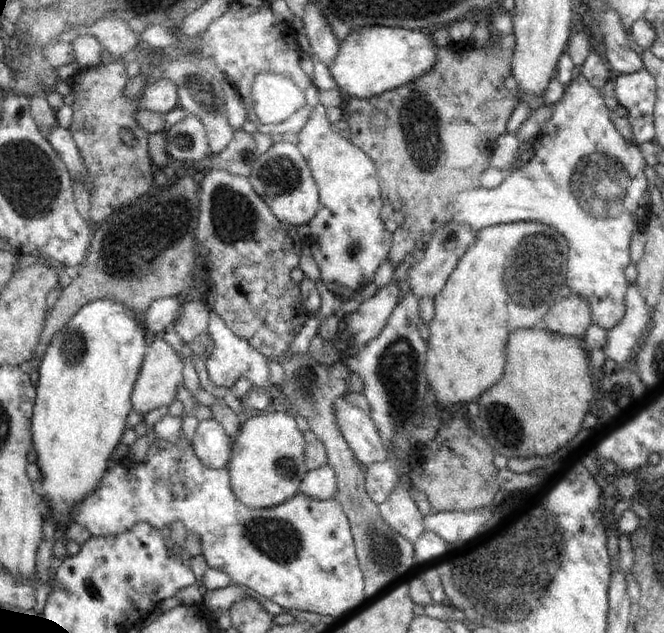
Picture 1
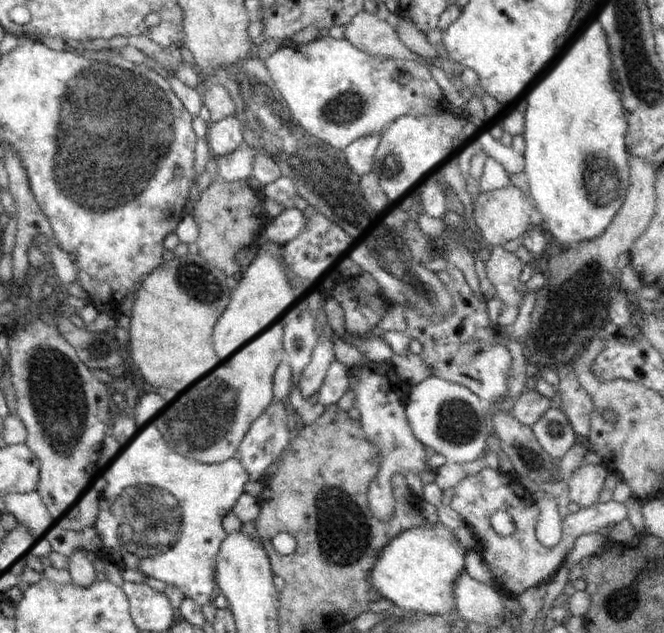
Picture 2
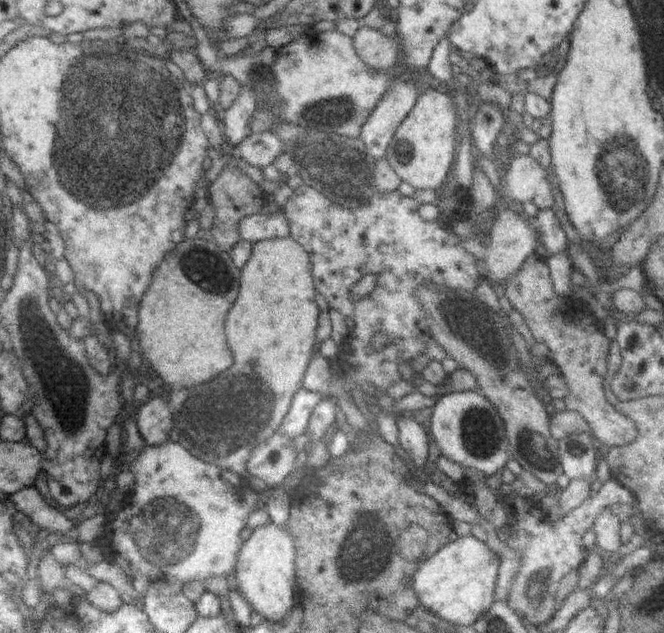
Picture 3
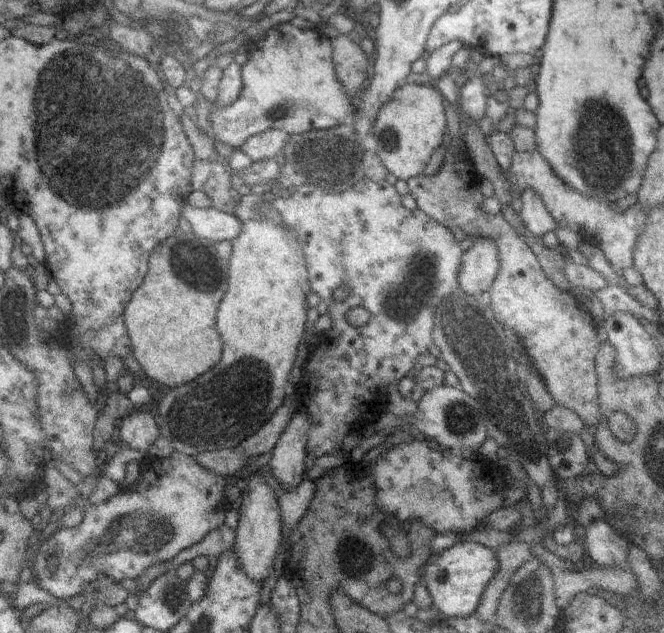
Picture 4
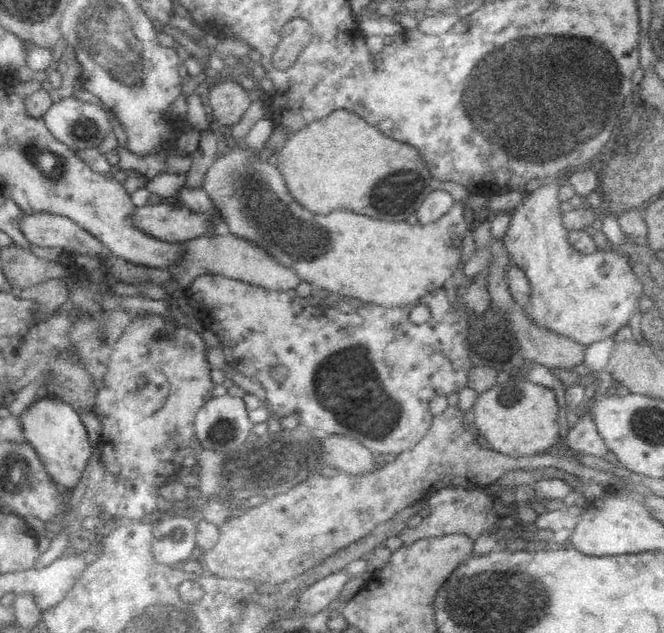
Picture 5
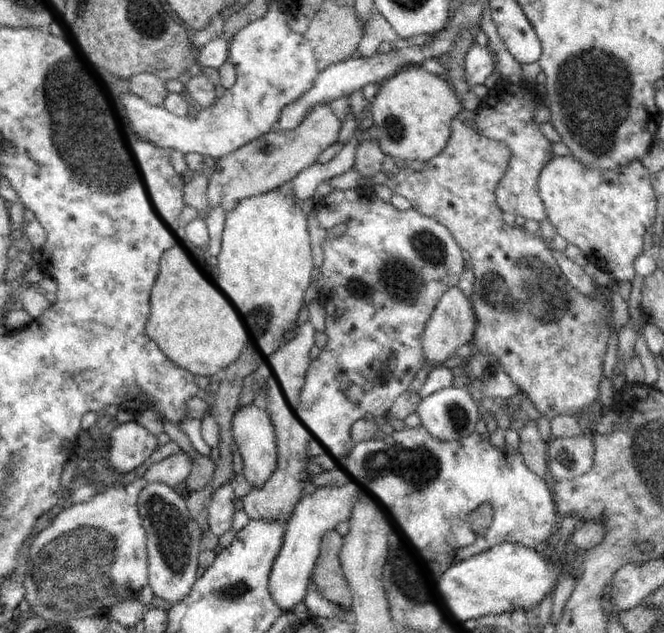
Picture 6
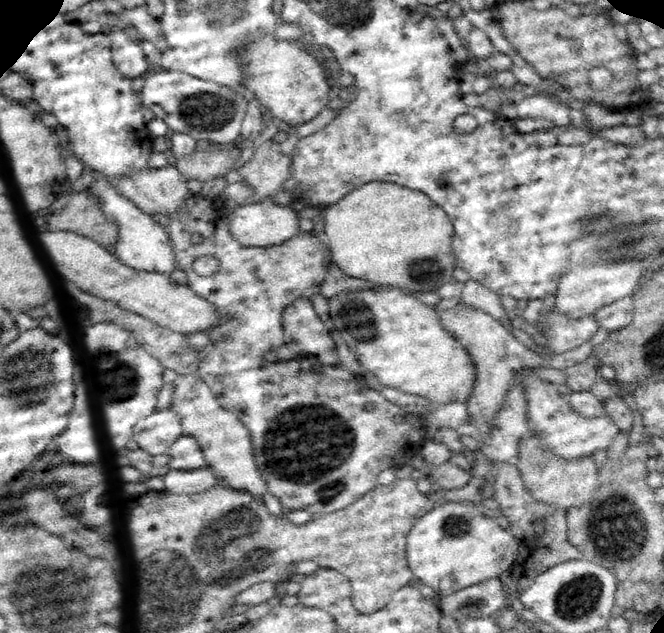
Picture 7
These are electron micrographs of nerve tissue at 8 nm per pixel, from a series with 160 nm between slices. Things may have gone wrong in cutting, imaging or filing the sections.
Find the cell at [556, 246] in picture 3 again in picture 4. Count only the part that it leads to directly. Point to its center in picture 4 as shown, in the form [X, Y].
[535, 213]

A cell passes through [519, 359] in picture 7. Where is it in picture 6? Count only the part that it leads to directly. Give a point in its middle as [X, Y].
[276, 157]

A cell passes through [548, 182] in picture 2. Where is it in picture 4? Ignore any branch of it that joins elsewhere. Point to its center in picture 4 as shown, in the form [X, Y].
[593, 128]

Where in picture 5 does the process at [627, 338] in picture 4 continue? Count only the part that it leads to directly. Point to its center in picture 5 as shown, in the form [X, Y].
[313, 599]

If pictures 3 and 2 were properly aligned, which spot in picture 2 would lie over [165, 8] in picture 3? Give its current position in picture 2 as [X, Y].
[152, 12]

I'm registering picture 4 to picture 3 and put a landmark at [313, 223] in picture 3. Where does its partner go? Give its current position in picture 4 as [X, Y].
[297, 220]

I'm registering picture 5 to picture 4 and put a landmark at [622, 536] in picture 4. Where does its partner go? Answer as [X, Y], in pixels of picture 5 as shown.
[85, 583]

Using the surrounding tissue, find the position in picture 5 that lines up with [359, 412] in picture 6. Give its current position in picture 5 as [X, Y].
[238, 342]

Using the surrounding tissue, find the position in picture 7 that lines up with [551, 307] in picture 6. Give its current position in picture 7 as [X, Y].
[206, 564]

